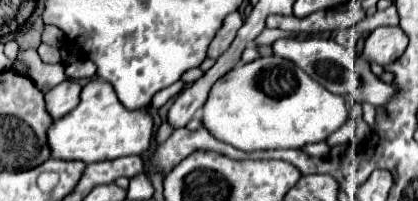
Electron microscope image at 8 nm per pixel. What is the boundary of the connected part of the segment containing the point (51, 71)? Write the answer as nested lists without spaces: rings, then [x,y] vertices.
[[[35,49],[21,51],[17,59],[25,61],[25,63],[31,67],[29,77],[35,81],[35,85],[37,85],[43,93],[51,91],[55,85],[59,85],[63,79],[67,79],[65,73],[63,73],[63,65],[45,65],[45,63],[39,59],[39,55],[37,55]]]

